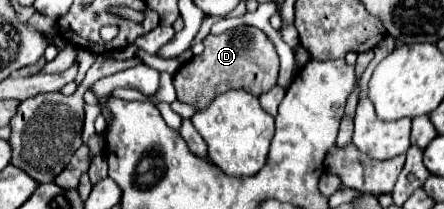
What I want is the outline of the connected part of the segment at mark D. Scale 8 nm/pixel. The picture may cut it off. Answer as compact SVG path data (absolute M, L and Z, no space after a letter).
M240 25L220 35L208 35L204 39L204 53L182 63L174 73L174 89L178 101L194 105L196 111L202 111L210 105L210 101L228 89L244 89L254 97L268 93L276 85L278 71L280 59L268 35L258 27Z

